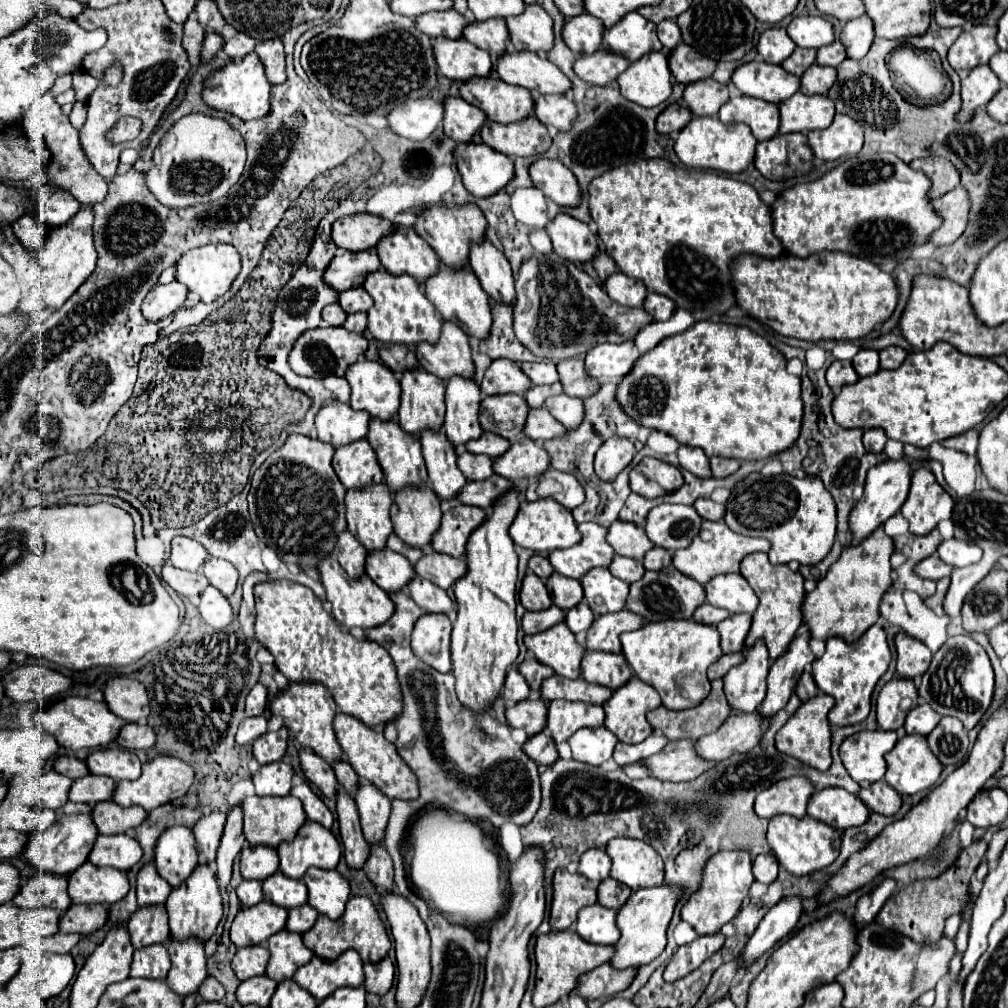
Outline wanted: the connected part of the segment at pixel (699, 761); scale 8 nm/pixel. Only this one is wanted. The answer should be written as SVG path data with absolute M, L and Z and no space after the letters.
M690 738L668 742L664 752L658 752L656 756L652 756L652 760L644 760L644 764L658 780L670 780L670 782L694 780L712 766L716 766L716 762L700 758L694 750L694 744L696 740Z

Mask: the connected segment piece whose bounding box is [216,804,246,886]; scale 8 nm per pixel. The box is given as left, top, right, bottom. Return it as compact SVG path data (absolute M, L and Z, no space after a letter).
M234 806L228 812L228 820L224 826L224 834L222 834L222 842L218 848L218 856L216 856L216 866L218 866L218 876L222 880L224 886L228 886L230 882L230 874L232 874L232 862L238 856L238 852L242 850L242 844L246 842L244 832L242 832L242 806Z

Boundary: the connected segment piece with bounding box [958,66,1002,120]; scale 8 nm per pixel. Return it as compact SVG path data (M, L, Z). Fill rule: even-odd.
M976 66L968 78L962 80L962 110L958 120L970 120L972 112L980 106L986 106L1000 88L1002 84L990 66Z

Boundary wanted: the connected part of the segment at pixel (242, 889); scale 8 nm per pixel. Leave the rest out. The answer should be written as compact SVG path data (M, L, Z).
M244 880L238 886L238 898L242 902L242 906L254 906L258 902L262 902L262 882L256 880Z

